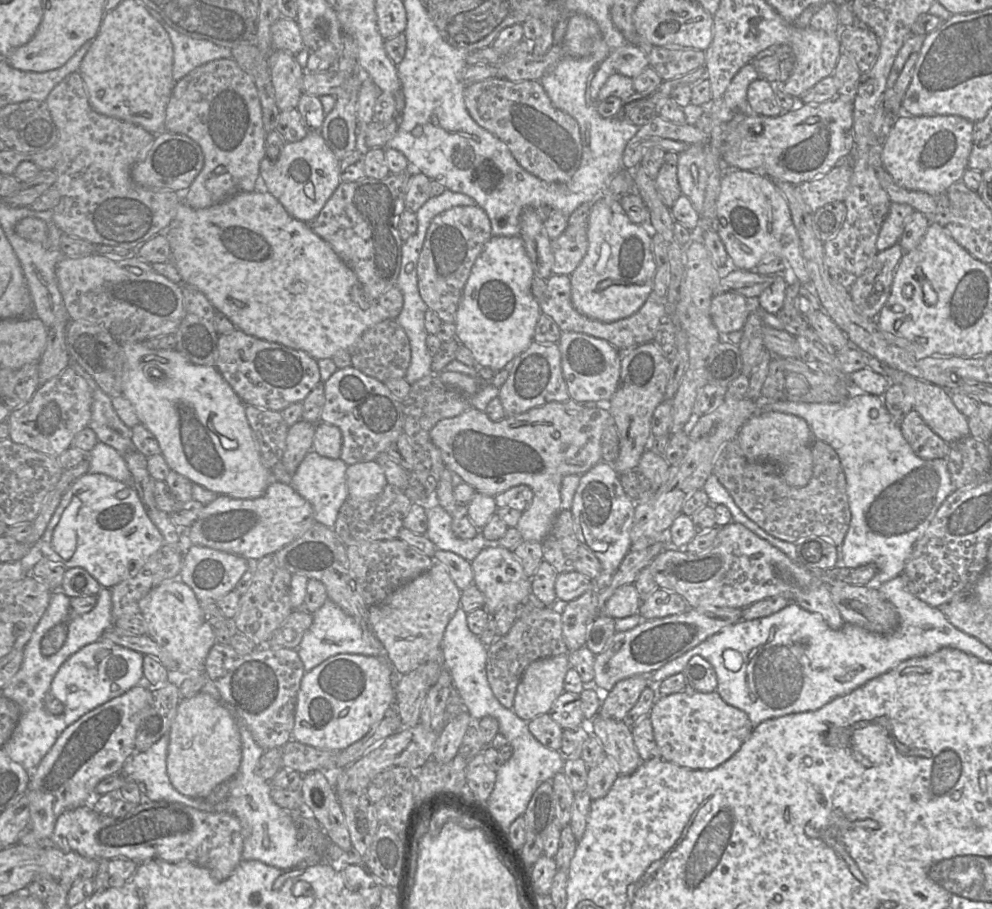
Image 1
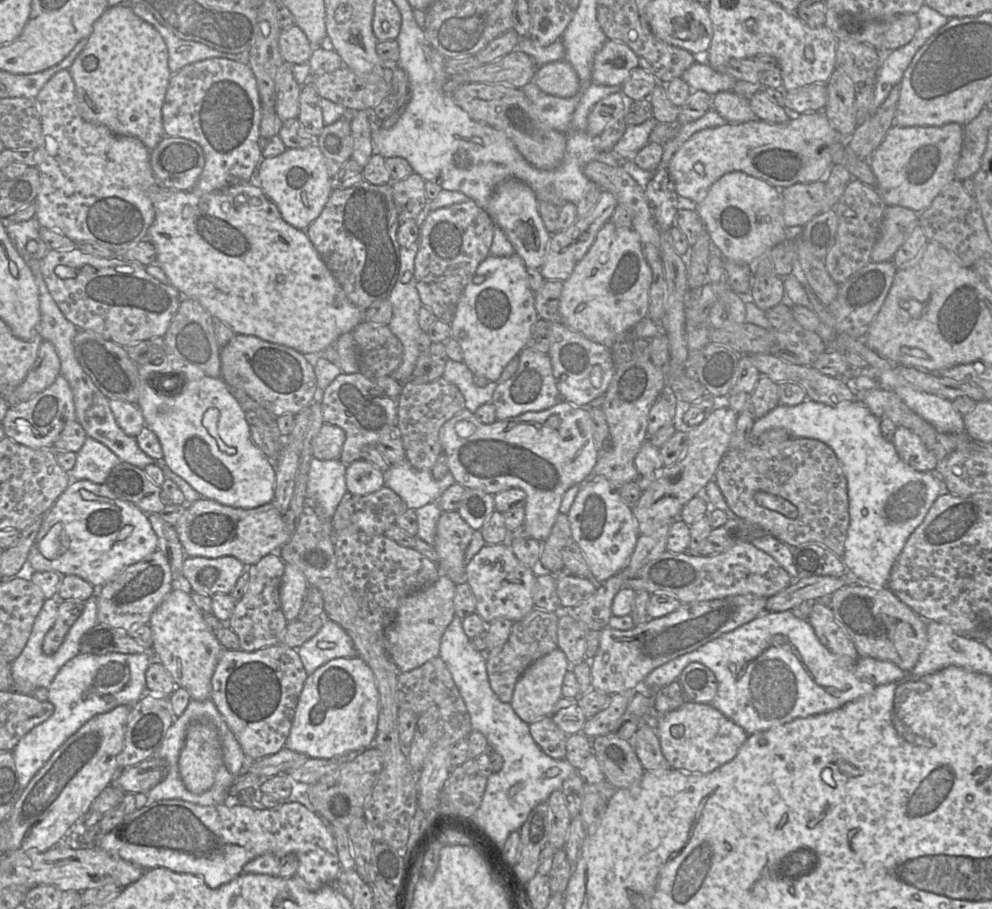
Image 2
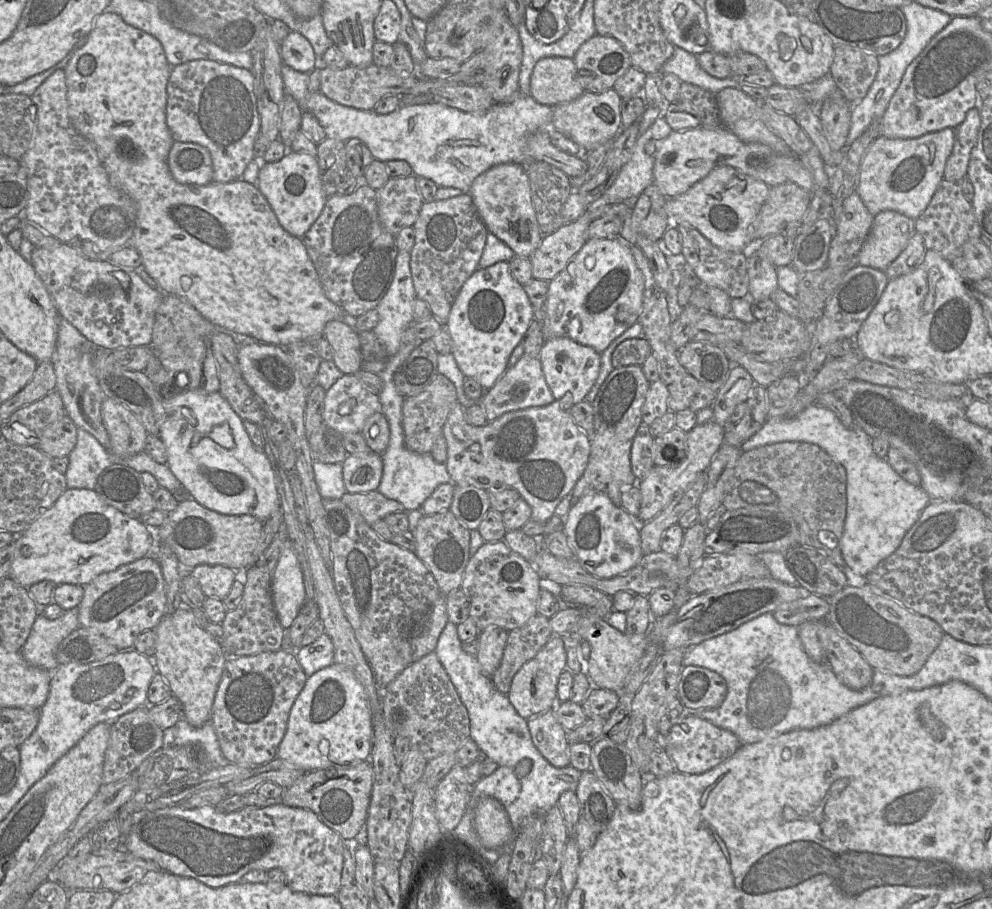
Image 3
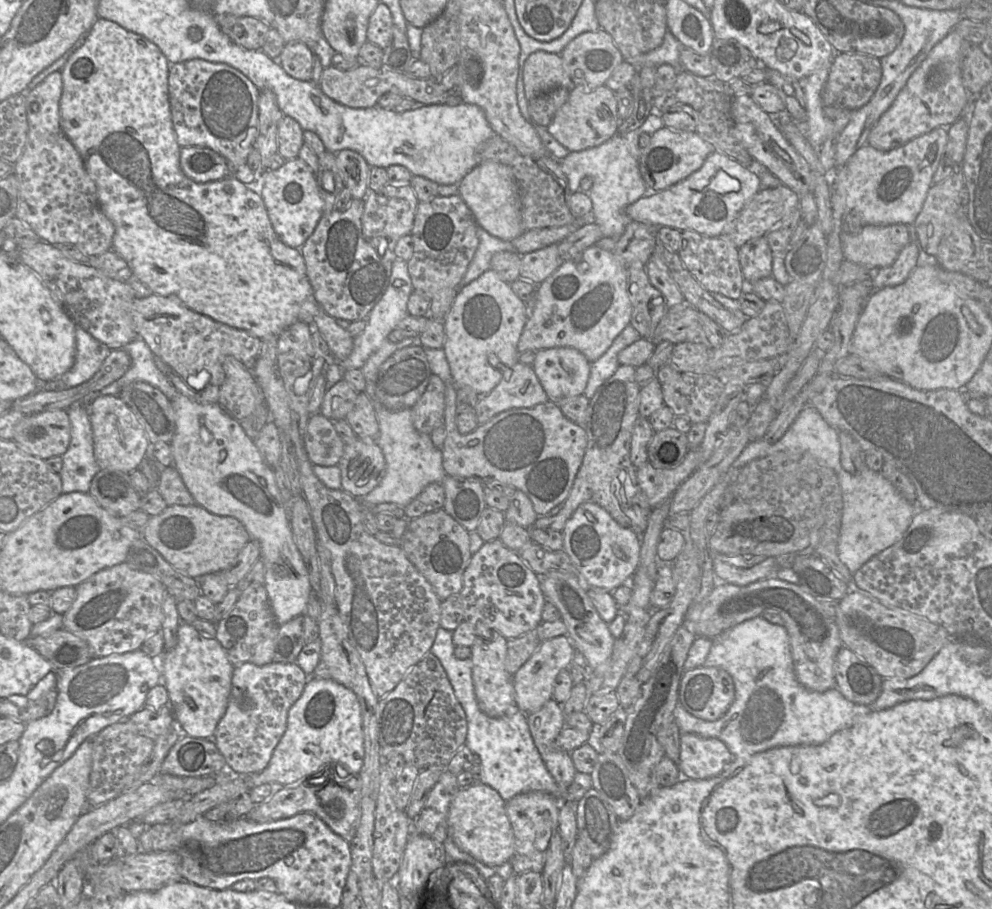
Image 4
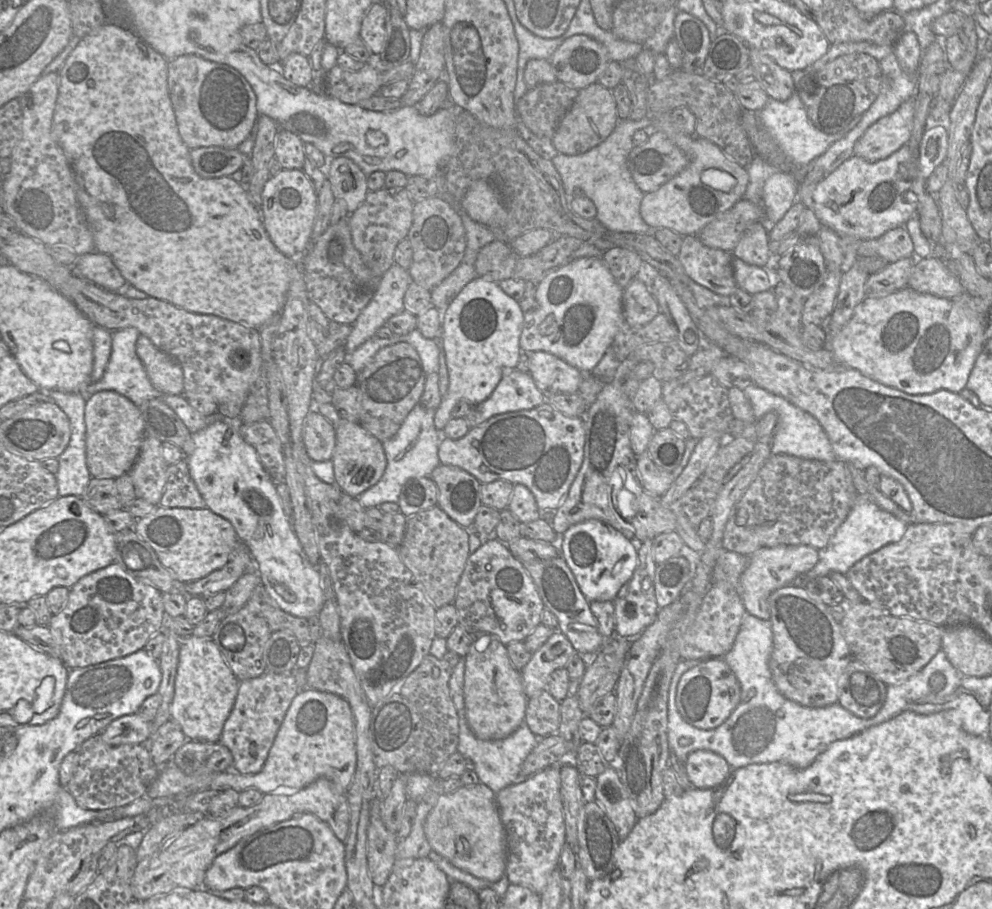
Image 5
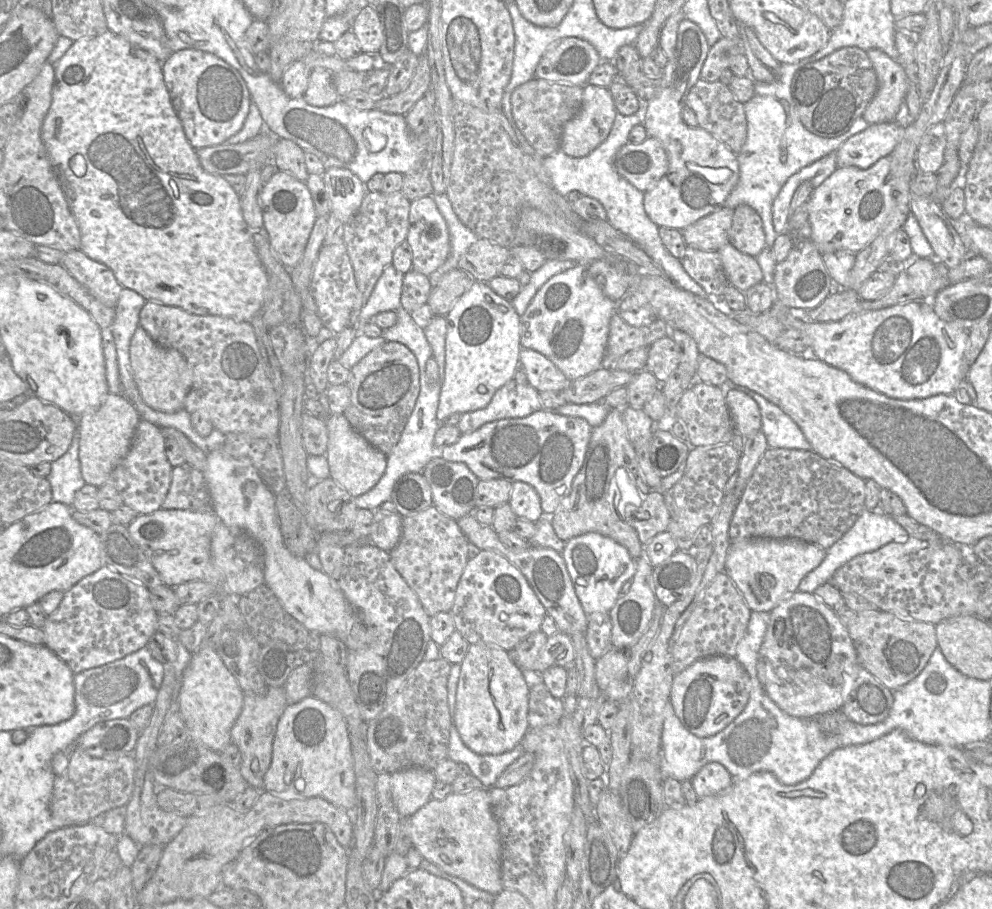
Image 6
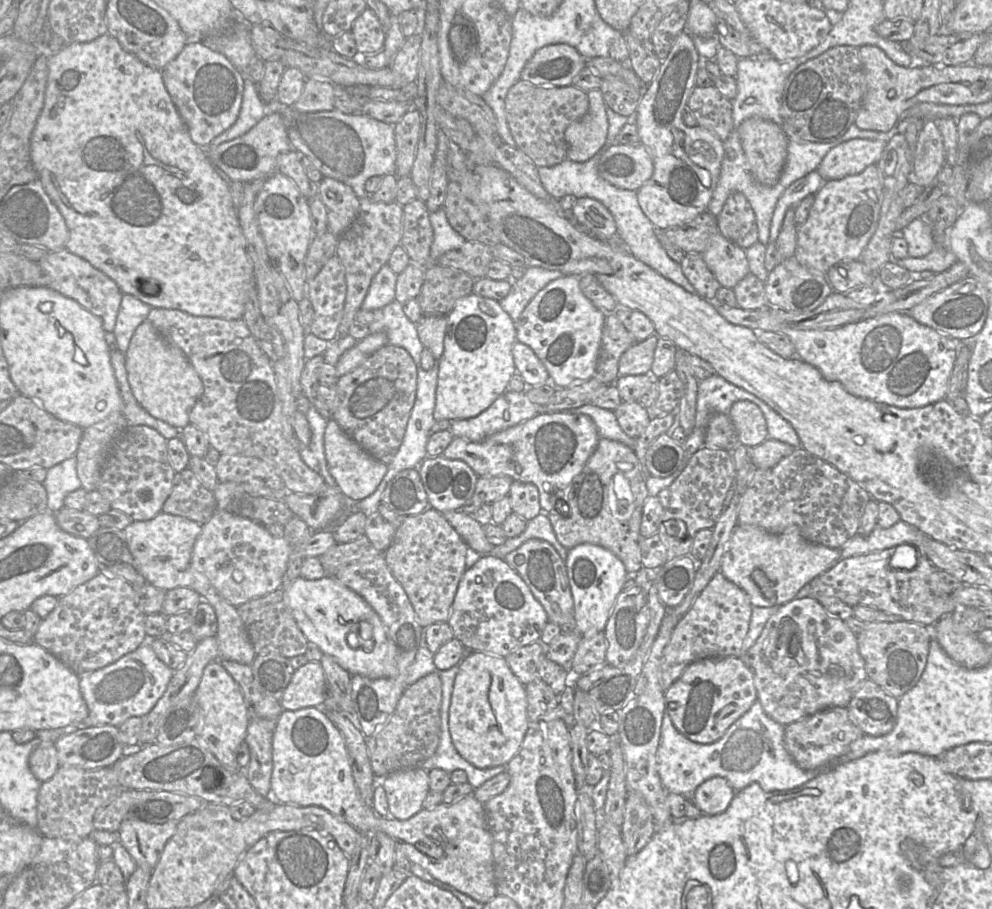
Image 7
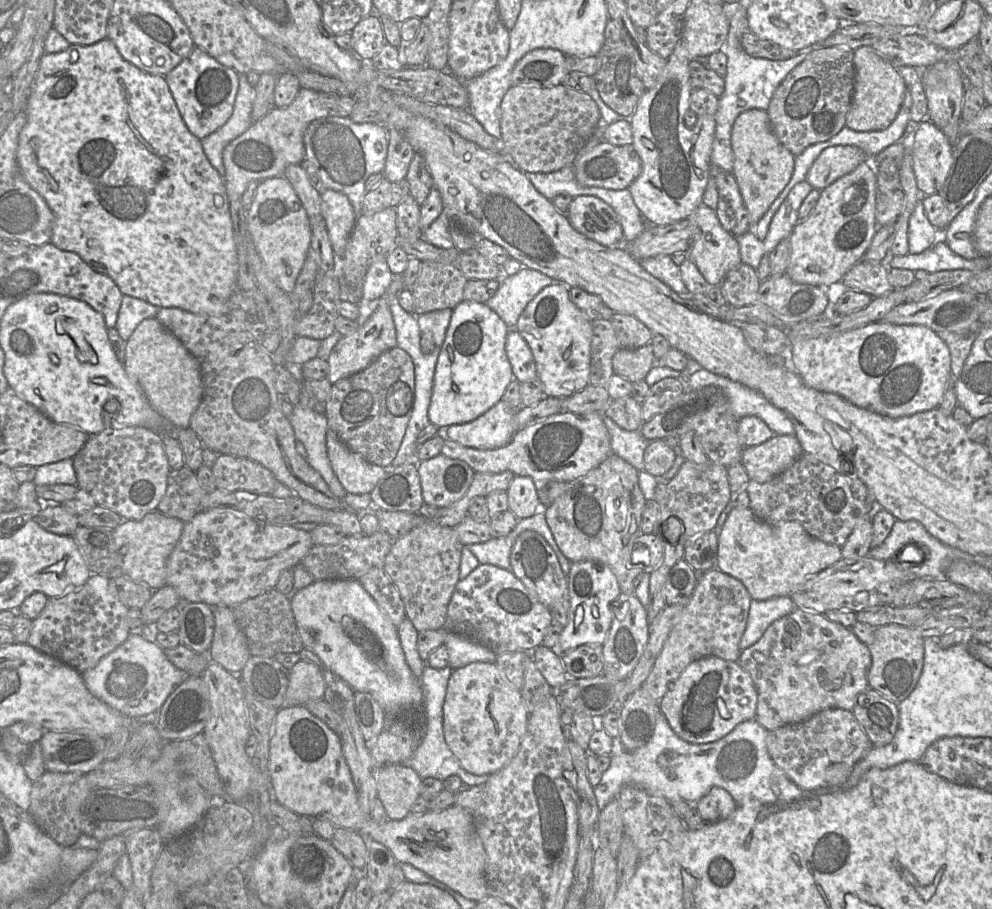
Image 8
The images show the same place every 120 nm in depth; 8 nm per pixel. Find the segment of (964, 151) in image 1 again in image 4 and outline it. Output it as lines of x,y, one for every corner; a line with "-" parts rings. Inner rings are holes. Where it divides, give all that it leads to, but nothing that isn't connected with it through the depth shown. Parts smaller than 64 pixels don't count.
938,127
889,151
880,151
865,144
842,167
835,167
835,170
827,171
827,176
833,175
835,189
845,197
846,213
855,212
858,214
863,226
913,224
922,209
928,190
933,185
932,178
947,141
948,131

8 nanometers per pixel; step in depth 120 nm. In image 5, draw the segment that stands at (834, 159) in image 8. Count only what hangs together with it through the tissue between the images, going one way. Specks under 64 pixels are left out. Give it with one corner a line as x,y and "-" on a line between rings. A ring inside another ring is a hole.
915,97
903,102
893,113
872,124
854,145
853,155
875,162
887,158
910,139
915,112

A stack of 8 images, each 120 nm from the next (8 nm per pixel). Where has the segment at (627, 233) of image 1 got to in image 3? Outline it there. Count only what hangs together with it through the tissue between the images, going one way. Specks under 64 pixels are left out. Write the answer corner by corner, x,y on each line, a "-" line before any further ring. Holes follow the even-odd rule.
622,237
587,239
585,244
578,251
578,253
569,261
566,267
555,278
549,281
547,297
544,303
544,309
547,316
542,327
545,340
555,337
567,337
582,345
593,348
598,353
602,353
614,339
619,337
624,331
626,331
631,325
633,325
637,321
642,310
643,291
644,278
635,263
628,241
626,241

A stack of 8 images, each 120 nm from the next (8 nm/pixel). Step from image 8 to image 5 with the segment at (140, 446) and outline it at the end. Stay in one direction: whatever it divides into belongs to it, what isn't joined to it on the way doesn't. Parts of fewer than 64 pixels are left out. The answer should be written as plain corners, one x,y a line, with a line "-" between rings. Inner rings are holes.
146,435
139,456
127,473
132,479
136,498
159,505
163,495
168,464
162,456
162,442

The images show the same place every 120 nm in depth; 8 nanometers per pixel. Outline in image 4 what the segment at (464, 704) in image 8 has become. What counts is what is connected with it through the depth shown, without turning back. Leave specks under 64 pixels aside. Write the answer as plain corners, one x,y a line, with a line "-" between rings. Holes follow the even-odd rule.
492,630
489,638
476,637
471,647
475,696
480,710
490,717
501,717
517,707
513,676
506,670
506,654
507,639
496,630

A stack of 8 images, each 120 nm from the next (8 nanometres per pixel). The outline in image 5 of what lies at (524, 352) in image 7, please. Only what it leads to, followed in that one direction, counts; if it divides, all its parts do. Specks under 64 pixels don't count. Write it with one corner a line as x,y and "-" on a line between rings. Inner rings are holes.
544,352
530,353
529,374
545,400
558,393
578,393
583,373
557,356

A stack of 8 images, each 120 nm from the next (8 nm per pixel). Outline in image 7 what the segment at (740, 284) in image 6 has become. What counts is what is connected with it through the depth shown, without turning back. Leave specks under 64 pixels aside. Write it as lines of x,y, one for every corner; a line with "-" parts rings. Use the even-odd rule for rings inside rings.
719,231
710,237
702,257
722,287
732,289
750,273
746,251
728,241

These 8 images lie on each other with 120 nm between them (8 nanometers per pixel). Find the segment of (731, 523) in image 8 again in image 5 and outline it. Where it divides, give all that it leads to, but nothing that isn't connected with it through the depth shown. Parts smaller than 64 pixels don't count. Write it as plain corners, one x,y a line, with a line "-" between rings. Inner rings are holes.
779,545
763,547
749,555
749,562
742,572
738,589
747,613
769,620
768,598
770,594
786,585
793,584
799,577
812,569
820,558
820,550
809,545

